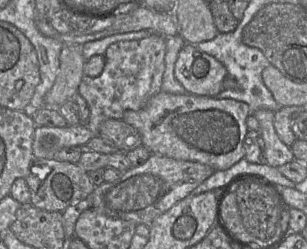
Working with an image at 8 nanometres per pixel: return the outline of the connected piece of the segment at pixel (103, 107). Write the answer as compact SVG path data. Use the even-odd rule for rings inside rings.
M158 34L139 40L116 42L107 48L101 74L97 77L84 75L77 91L89 106L90 115L86 125L95 135L102 122L108 119L120 120L127 110L140 110L161 91L165 54L166 38Z

